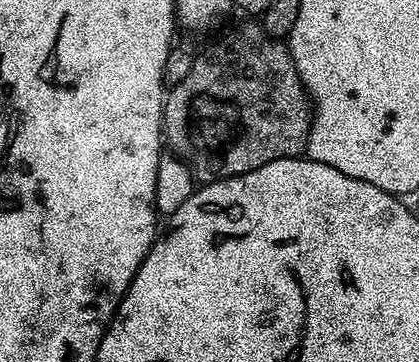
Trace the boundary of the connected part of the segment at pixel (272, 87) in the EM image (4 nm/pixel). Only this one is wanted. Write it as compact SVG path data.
M258 23L242 25L235 33L220 38L211 49L204 50L202 54L199 52L192 63L192 71L188 71L188 75L184 75L184 79L180 79L180 83L176 83L164 97L164 125L169 130L169 148L170 145L174 148L171 149L173 156L178 157L189 167L191 175L198 183L223 181L225 177L239 177L241 173L247 173L256 167L264 167L264 163L272 163L276 159L305 154L310 125L313 121L314 110L310 94L306 92L306 85L296 71L293 55L290 54L289 48L279 38L271 37Z

